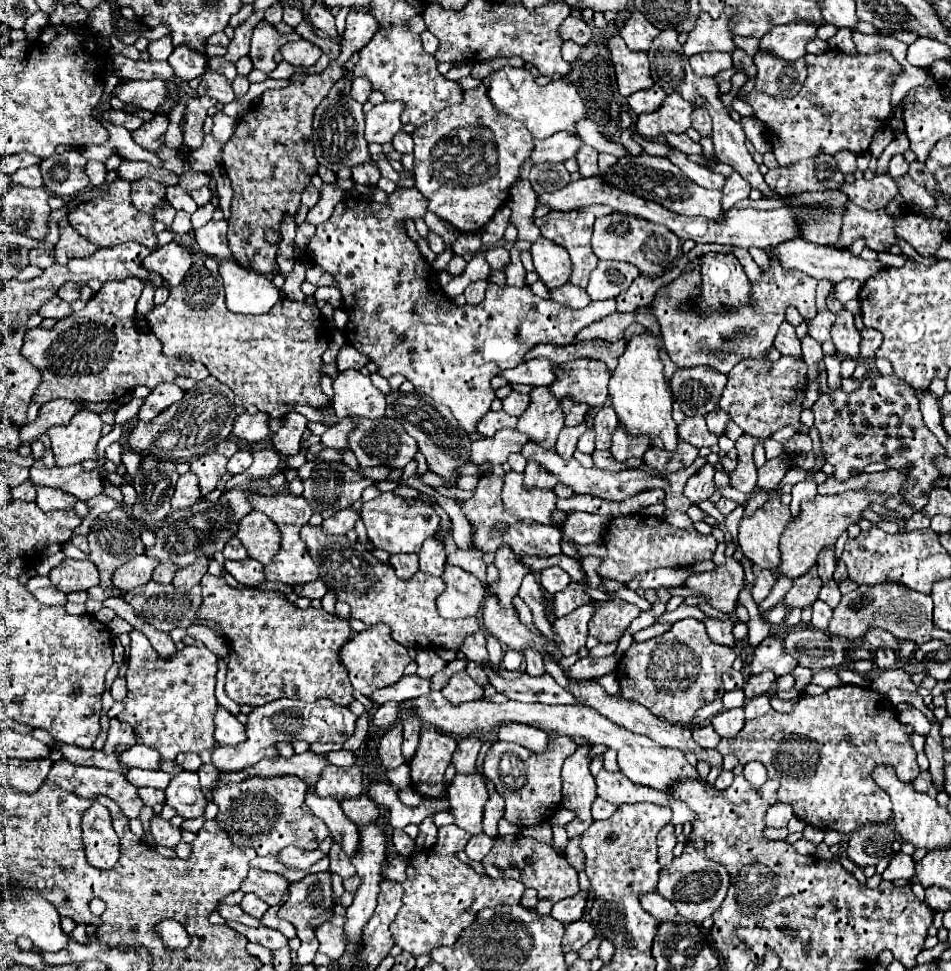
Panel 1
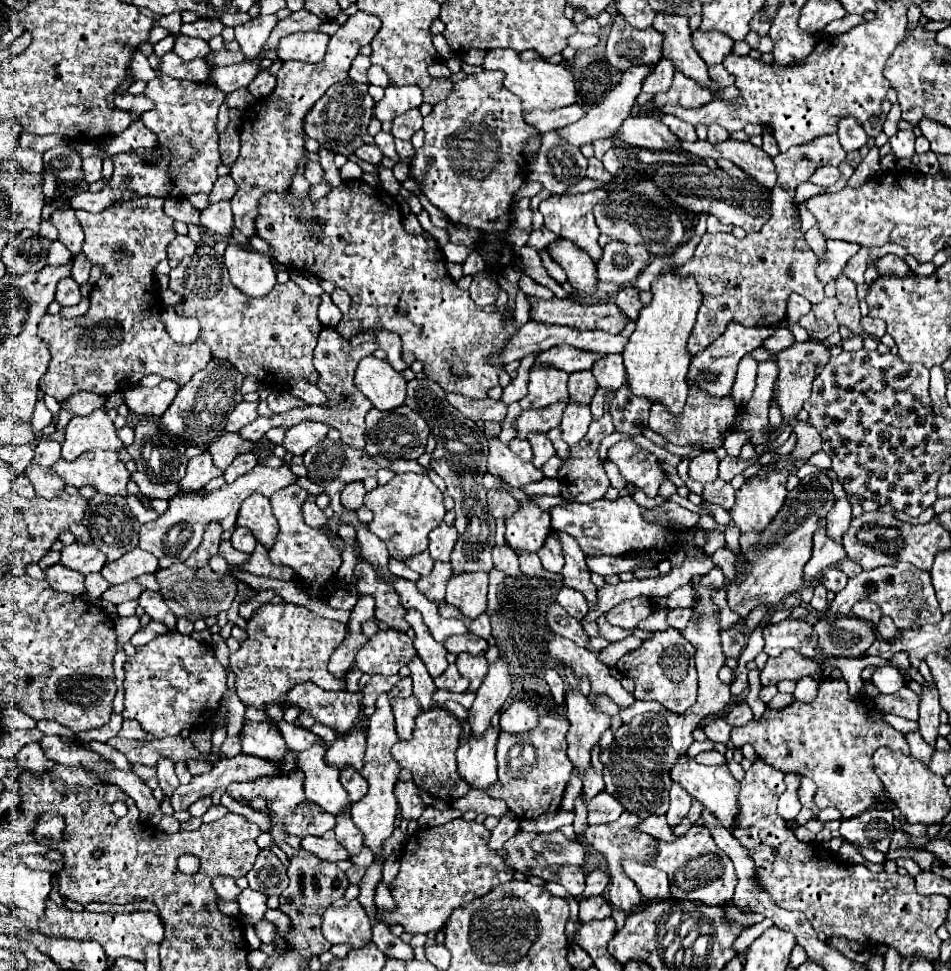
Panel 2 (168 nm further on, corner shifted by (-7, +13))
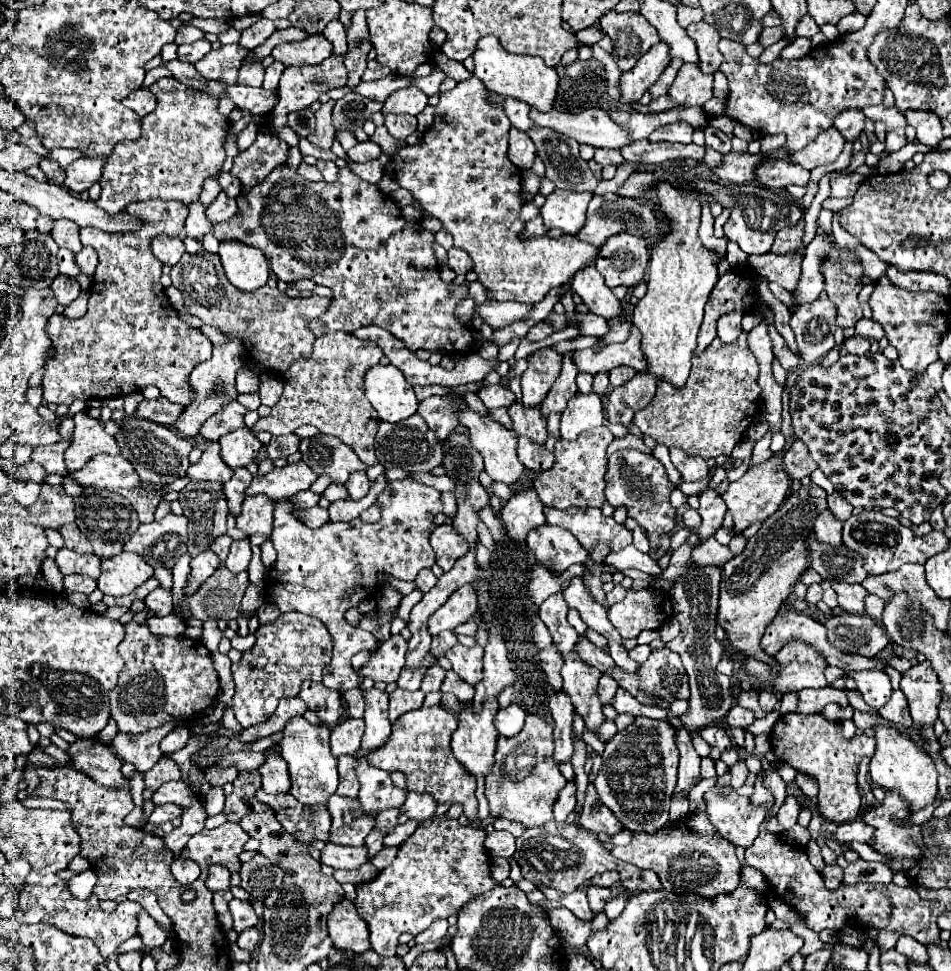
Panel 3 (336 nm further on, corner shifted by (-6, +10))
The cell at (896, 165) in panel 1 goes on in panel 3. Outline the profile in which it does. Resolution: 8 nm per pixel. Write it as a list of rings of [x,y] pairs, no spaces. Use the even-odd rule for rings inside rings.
[[[893,129],[893,131],[887,131],[885,145],[887,145],[887,151],[889,151],[889,153],[893,153],[893,151],[899,151],[903,145],[907,145],[905,129]]]

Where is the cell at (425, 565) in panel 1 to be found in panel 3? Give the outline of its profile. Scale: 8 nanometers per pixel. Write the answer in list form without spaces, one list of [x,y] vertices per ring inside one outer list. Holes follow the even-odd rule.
[[[445,523],[445,525],[437,525],[431,533],[431,547],[437,555],[437,565],[443,571],[449,571],[455,561],[467,551],[467,541],[463,541],[463,537],[459,537],[459,533],[455,533],[453,525]]]

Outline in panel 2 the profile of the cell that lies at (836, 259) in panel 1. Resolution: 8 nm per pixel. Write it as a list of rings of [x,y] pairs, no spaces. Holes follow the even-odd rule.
[[[886,254],[882,260],[876,262],[876,268],[878,268],[878,274],[882,274],[882,276],[892,276],[892,274],[906,276],[906,274],[912,274],[906,260],[898,258],[896,254]]]

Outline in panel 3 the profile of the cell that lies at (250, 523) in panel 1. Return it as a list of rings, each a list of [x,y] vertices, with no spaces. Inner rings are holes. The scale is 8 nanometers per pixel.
[[[263,495],[245,497],[237,515],[237,527],[247,535],[263,533],[269,537],[273,529],[273,501]]]

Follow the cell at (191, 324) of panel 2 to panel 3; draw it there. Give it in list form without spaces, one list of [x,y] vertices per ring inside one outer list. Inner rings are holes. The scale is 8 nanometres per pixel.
[[[203,325],[200,330],[204,335],[207,335],[213,343],[213,357],[209,361],[203,361],[199,363],[191,375],[189,375],[189,385],[191,385],[191,391],[193,391],[193,401],[189,405],[185,405],[183,413],[179,415],[179,419],[173,423],[175,431],[181,435],[181,437],[187,437],[187,439],[195,439],[199,437],[199,429],[203,427],[203,423],[213,415],[217,413],[219,409],[223,409],[229,401],[237,399],[237,389],[235,389],[235,377],[237,377],[237,371],[245,365],[245,349],[241,345],[239,339],[231,339],[227,341],[227,337],[223,337],[223,333],[219,333],[213,326]]]

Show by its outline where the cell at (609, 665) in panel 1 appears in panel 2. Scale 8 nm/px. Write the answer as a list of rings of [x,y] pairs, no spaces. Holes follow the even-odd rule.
[[[628,636],[628,638],[624,638],[624,640],[620,640],[620,642],[612,642],[606,650],[602,650],[602,652],[598,654],[598,658],[600,658],[600,662],[604,662],[606,666],[614,668],[614,664],[616,664],[624,654],[640,648],[640,644],[642,644],[640,638]]]

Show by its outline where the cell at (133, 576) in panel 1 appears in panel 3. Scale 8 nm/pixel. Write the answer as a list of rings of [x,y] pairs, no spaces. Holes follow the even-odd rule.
[[[121,553],[119,557],[103,559],[101,577],[97,579],[97,587],[105,595],[127,595],[141,583],[153,577],[153,567],[143,561],[137,553]]]

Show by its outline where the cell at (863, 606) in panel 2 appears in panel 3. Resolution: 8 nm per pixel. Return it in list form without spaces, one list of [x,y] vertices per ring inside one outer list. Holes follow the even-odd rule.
[[[833,583],[839,599],[839,607],[847,613],[865,615],[865,597],[869,595],[863,585],[847,585],[847,583]]]

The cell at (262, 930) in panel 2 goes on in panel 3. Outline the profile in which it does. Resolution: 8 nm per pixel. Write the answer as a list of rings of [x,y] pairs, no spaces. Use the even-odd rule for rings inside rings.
[[[251,927],[251,929],[247,929],[247,931],[243,931],[243,933],[239,933],[239,939],[237,939],[237,945],[241,947],[241,949],[249,949],[249,951],[253,951],[255,947],[257,947],[257,943],[259,943],[259,929],[257,927]]]

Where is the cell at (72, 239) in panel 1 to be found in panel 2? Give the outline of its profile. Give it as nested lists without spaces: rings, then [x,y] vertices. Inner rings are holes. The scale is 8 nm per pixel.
[[[56,210],[50,216],[50,222],[58,228],[58,240],[72,252],[78,254],[84,244],[84,232],[74,216],[74,210]]]

